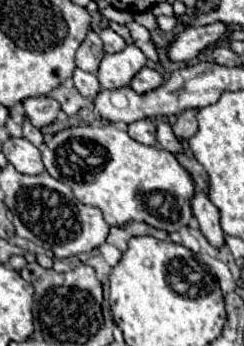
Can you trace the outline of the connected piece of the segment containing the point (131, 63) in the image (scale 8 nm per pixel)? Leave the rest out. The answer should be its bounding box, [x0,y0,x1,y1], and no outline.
[96,44,146,88]

